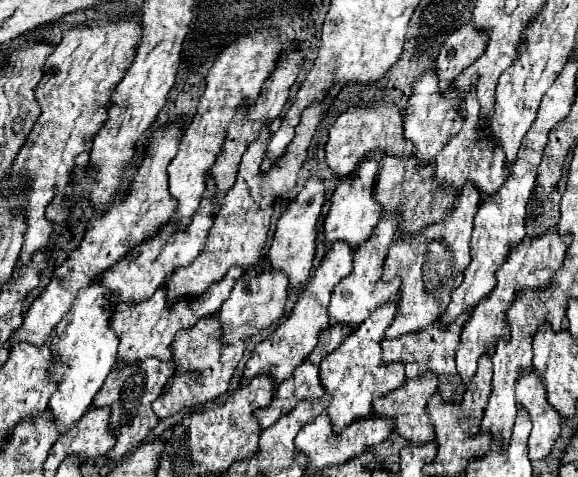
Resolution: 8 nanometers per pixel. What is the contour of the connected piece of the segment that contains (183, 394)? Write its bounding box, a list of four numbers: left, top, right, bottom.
[153,316,245,418]

